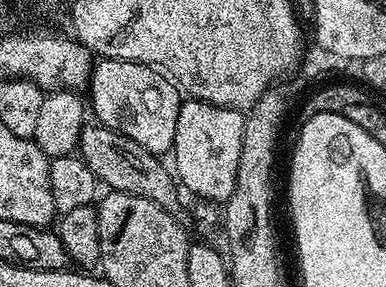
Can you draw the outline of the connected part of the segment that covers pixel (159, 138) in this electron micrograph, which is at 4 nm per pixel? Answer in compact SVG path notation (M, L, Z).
M100 58L95 61L92 69L91 88L91 111L92 108L96 111L95 119L105 128L129 136L148 152L171 153L182 93L165 73L147 64Z

